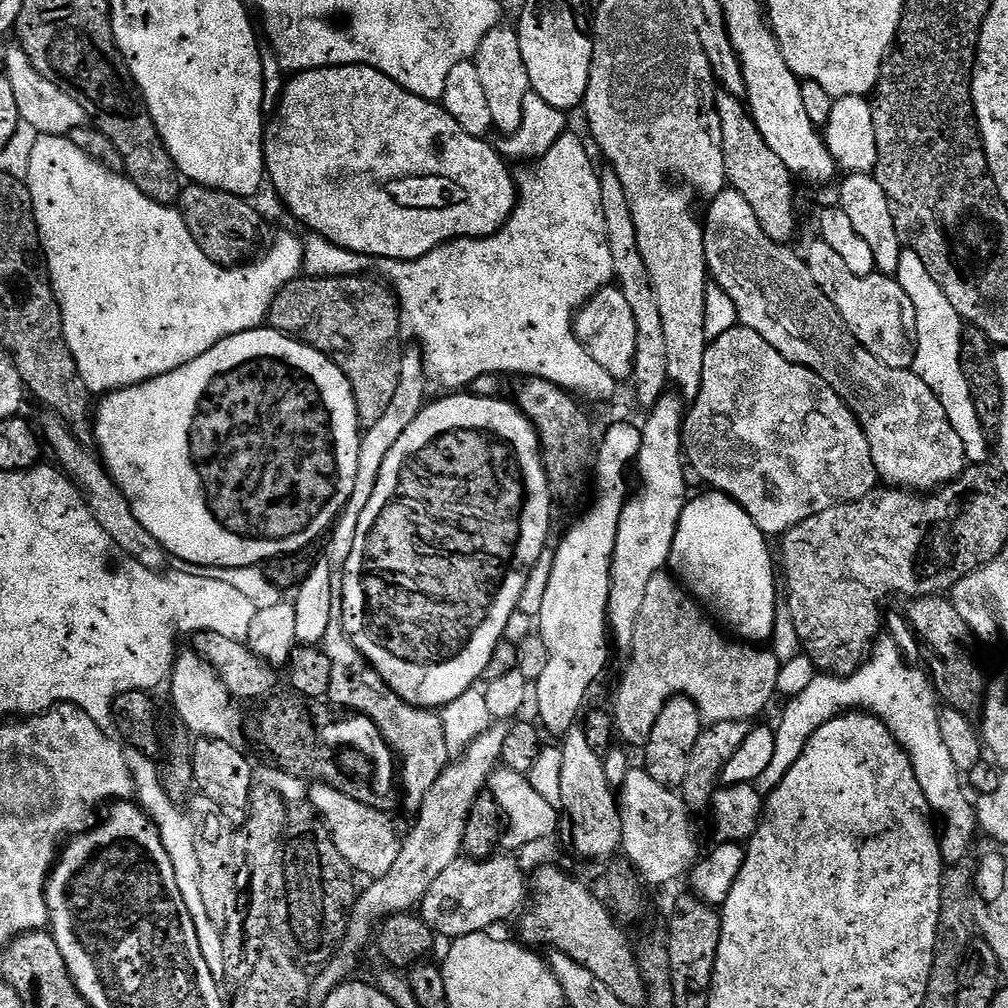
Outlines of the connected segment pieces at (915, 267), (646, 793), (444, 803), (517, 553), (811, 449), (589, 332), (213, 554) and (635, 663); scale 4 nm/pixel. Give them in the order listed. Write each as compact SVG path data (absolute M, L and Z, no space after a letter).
M901 251L895 279L906 291L916 310L916 354L912 370L926 382L941 402L942 408L946 411L947 421L962 441L965 461L971 465L989 463L992 456L986 438L988 434L980 424L969 383L962 374L961 334L964 321L950 305L950 300L946 298L941 287L930 277L922 258L914 251Z
M632 766L624 784L618 788L618 803L624 839L622 852L628 855L625 856L627 863L649 885L672 884L679 876L687 877L697 860L701 859L702 851L696 841L696 832L692 829L693 817L684 805L683 795L654 782L643 767Z
M493 723L466 751L459 753L449 763L446 770L431 787L430 794L415 813L416 825L403 837L398 862L390 868L390 874L373 879L368 889L359 893L352 919L348 922L348 934L344 937L342 952L348 956L337 955L311 981L310 1000L313 1005L323 1006L328 995L338 985L345 983L348 971L355 966L356 956L374 936L374 929L385 916L397 916L399 912L415 909L430 890L434 878L450 866L450 862L461 859L464 851L466 822L470 818L472 803L485 791L489 777L500 764L502 746L506 743L508 728L503 723Z
M467 394L445 396L448 396L445 400L433 399L425 403L418 418L410 422L406 434L402 434L390 454L386 454L386 462L382 462L382 474L378 474L378 486L374 486L374 494L370 494L370 502L366 502L362 518L358 518L354 550L350 550L350 558L342 569L342 610L346 634L368 660L368 665L387 682L390 690L394 690L394 694L398 694L415 708L429 710L442 710L450 702L454 702L454 698L462 698L466 690L477 687L486 666L490 666L490 654L494 654L494 646L498 646L504 639L510 614L517 612L520 607L528 575L534 570L540 555L549 547L548 531L554 521L554 501L540 454L540 436L536 433L536 427L524 417L524 413L515 403L508 401L507 404L507 399L504 398Z
M743 326L731 328L709 343L700 393L684 419L684 454L691 471L693 468L709 489L723 492L742 506L768 538L783 537L806 518L835 504L860 500L878 484L868 440L838 393L818 374L790 362L766 338Z
M609 286L596 293L574 316L574 331L580 345L618 382L624 382L632 375L638 330L634 326L634 314L626 303L619 287Z
M261 326L259 328L252 328L250 331L243 332L242 334L234 334L222 342L218 342L218 346L206 350L206 354L194 358L194 362L190 362L170 374L162 374L158 378L147 380L141 384L135 384L129 388L123 388L117 392L109 392L101 400L104 401L101 404L99 401L94 408L94 444L98 449L100 459L103 460L108 473L111 474L112 481L122 490L122 494L126 494L126 502L130 502L130 510L134 510L134 518L138 518L138 522L142 522L142 526L146 526L146 530L150 530L150 534L154 534L154 538L158 538L158 542L162 542L162 546L168 552L169 557L176 559L177 556L180 562L184 564L201 564L207 568L254 568L263 565L265 560L273 560L291 552L302 552L311 549L313 547L312 543L324 531L325 535L335 525L340 513L348 505L350 494L354 494L354 480L358 478L358 452L360 450L362 425L358 418L358 410L356 409L350 382L346 378L346 374L342 374L342 370L329 356L322 354L318 350L314 350L314 346L304 344L301 340L296 340L292 336L282 334L274 327Z
M664 570L655 574L647 584L646 598L643 599L642 610L637 618L630 658L632 661L616 688L616 701L610 705L610 711L619 739L621 736L625 745L633 744L636 750L643 749L648 743L650 730L654 730L654 722L658 722L658 714L662 714L666 702L676 696L689 696L698 706L701 721L708 724L739 720L752 722L771 702L772 696L777 695L778 674L782 663L770 650L747 642L737 642L725 635L709 619L705 609Z

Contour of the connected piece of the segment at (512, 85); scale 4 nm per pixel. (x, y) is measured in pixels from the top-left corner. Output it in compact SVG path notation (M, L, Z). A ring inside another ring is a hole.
M505 26L491 28L480 39L476 48L474 62L478 66L478 74L490 105L492 127L504 136L512 136L522 128L524 103L530 95L530 85L526 74L526 62L522 62L522 46L519 35Z

